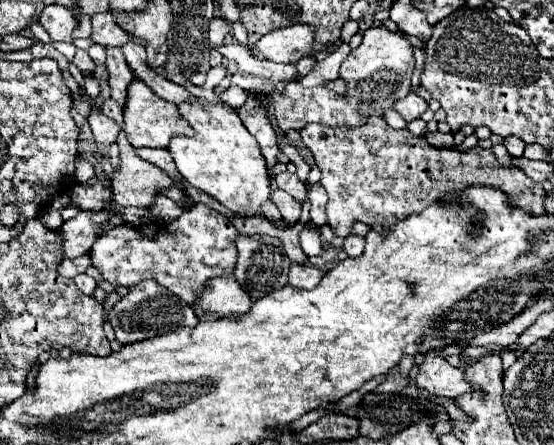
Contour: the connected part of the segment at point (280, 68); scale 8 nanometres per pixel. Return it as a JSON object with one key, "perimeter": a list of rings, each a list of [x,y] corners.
{"perimeter":[[[240,44],[220,46],[218,50],[222,52],[224,58],[238,62],[238,72],[230,76],[230,82],[244,90],[260,90],[262,86],[278,86],[282,82],[300,80],[296,64],[260,62],[252,58],[246,46],[240,46]]]}

